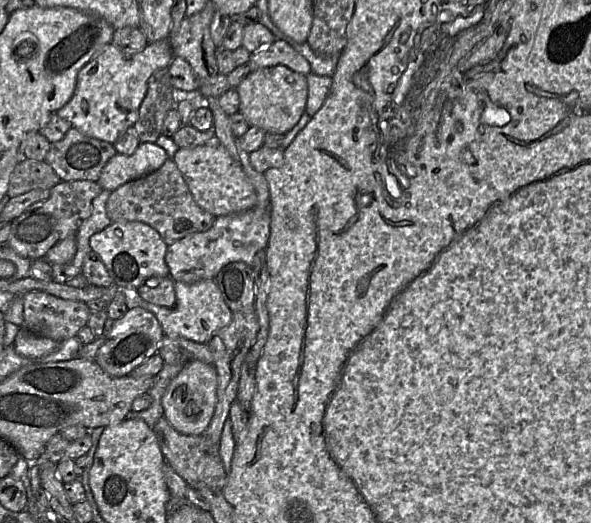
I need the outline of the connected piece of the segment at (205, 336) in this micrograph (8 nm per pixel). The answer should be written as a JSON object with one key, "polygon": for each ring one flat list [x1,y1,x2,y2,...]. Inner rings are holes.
{"polygon":[[215,279,194,283,175,281,176,303,173,307,156,305,140,299,136,290,117,289,114,301,125,301,128,308,141,306,153,313,160,322,164,335,185,338,197,343,208,343,222,328,228,326,233,312,225,303]]}

